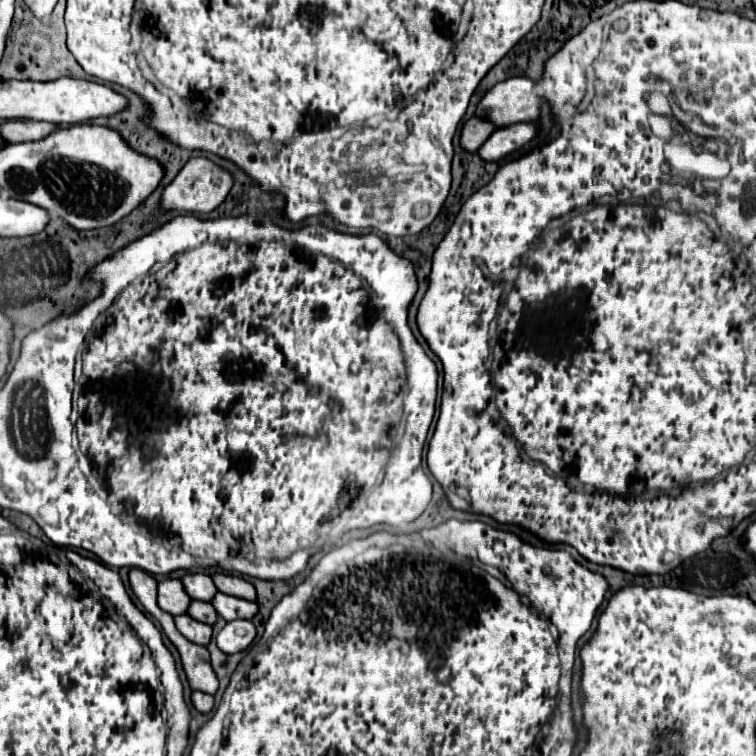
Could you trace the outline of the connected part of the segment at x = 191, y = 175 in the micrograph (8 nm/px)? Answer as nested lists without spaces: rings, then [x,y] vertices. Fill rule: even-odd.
[[[191,157],[179,171],[179,175],[173,179],[173,183],[163,191],[161,207],[191,211],[191,213],[211,213],[219,203],[223,203],[231,187],[233,187],[233,177],[227,169],[215,165],[207,157]]]

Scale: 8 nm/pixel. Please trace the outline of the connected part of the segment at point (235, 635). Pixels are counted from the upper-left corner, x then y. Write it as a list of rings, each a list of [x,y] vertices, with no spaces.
[[[237,619],[237,621],[231,621],[227,623],[219,635],[217,635],[217,645],[221,651],[233,655],[233,653],[239,653],[239,651],[245,651],[253,639],[257,635],[257,629],[251,621],[245,621],[245,619]]]

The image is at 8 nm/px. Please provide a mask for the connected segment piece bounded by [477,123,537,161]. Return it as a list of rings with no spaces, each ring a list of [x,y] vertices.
[[[517,123],[517,125],[495,129],[491,137],[479,147],[477,155],[483,161],[499,161],[507,157],[511,151],[529,143],[535,137],[535,133],[537,133],[535,123]]]

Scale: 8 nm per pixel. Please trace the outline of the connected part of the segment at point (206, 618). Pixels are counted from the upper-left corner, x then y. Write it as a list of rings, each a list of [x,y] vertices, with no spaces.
[[[193,601],[189,605],[189,611],[187,611],[193,619],[201,621],[201,623],[207,623],[207,625],[213,625],[217,621],[217,611],[213,609],[211,603],[205,603],[205,601]]]

